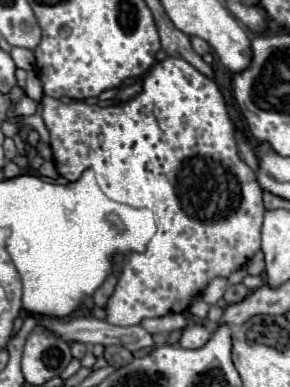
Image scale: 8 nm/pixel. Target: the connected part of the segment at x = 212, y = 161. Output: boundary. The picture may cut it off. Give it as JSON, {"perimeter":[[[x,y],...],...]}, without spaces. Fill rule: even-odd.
{"perimeter":[[[166,57],[164,61],[158,61],[148,71],[144,85],[142,85],[142,93],[136,95],[134,99],[122,103],[122,105],[98,107],[98,105],[86,105],[84,101],[72,101],[70,105],[64,105],[60,99],[44,97],[42,99],[42,117],[44,117],[44,123],[50,131],[50,147],[54,153],[54,165],[62,177],[66,177],[68,181],[78,181],[80,175],[84,173],[84,169],[94,169],[94,173],[98,177],[98,185],[108,199],[130,205],[130,207],[148,207],[154,211],[154,219],[158,225],[156,235],[150,239],[144,253],[130,253],[126,257],[126,263],[122,267],[122,273],[118,277],[114,293],[110,295],[110,299],[104,307],[106,309],[106,321],[110,325],[128,327],[128,325],[138,325],[146,317],[164,317],[168,313],[186,311],[190,307],[192,299],[196,295],[200,295],[214,277],[228,277],[232,271],[244,267],[254,257],[254,253],[260,249],[260,227],[262,227],[262,217],[264,217],[266,209],[262,203],[262,189],[256,181],[256,173],[252,169],[248,169],[248,165],[244,165],[244,161],[238,155],[238,147],[236,147],[236,139],[234,139],[234,125],[228,117],[224,97],[218,91],[216,83],[212,79],[204,77],[200,71],[196,71],[188,61],[184,61],[180,57]]]}

